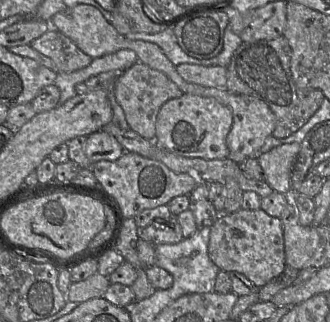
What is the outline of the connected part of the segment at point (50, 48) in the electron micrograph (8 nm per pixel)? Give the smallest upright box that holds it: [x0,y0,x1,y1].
[30,28,93,73]

